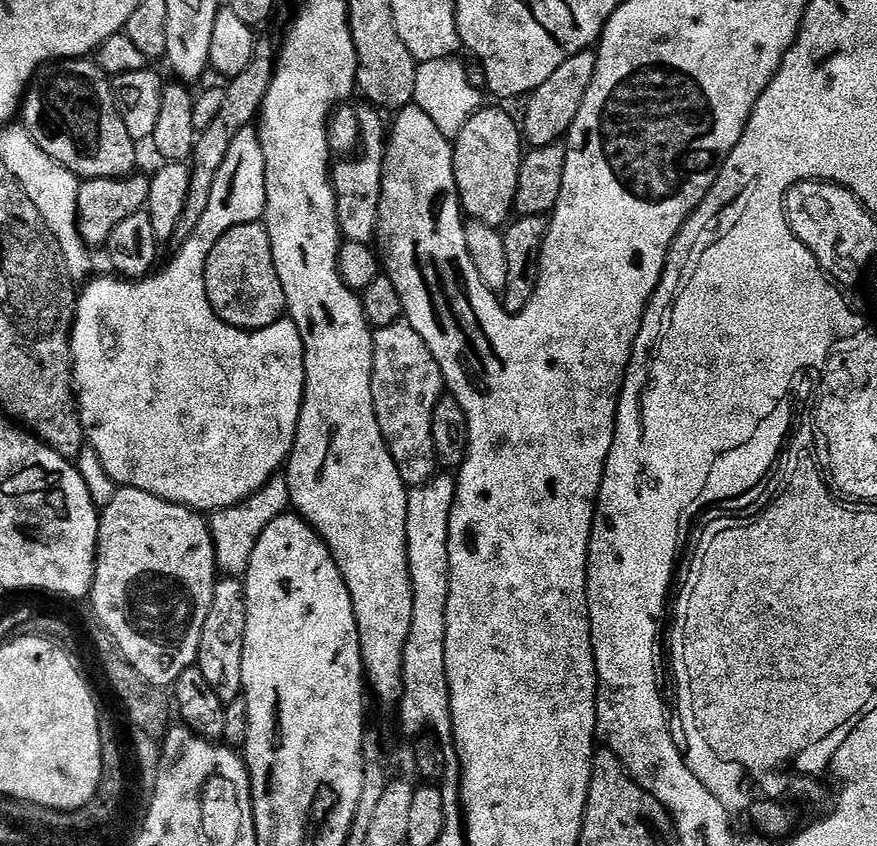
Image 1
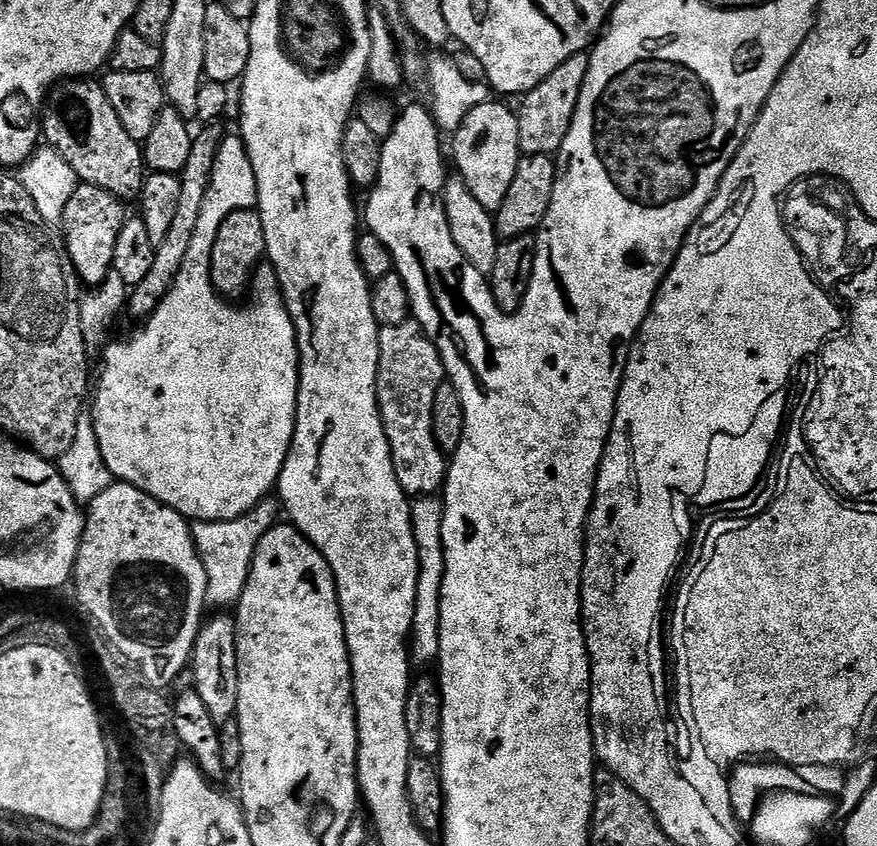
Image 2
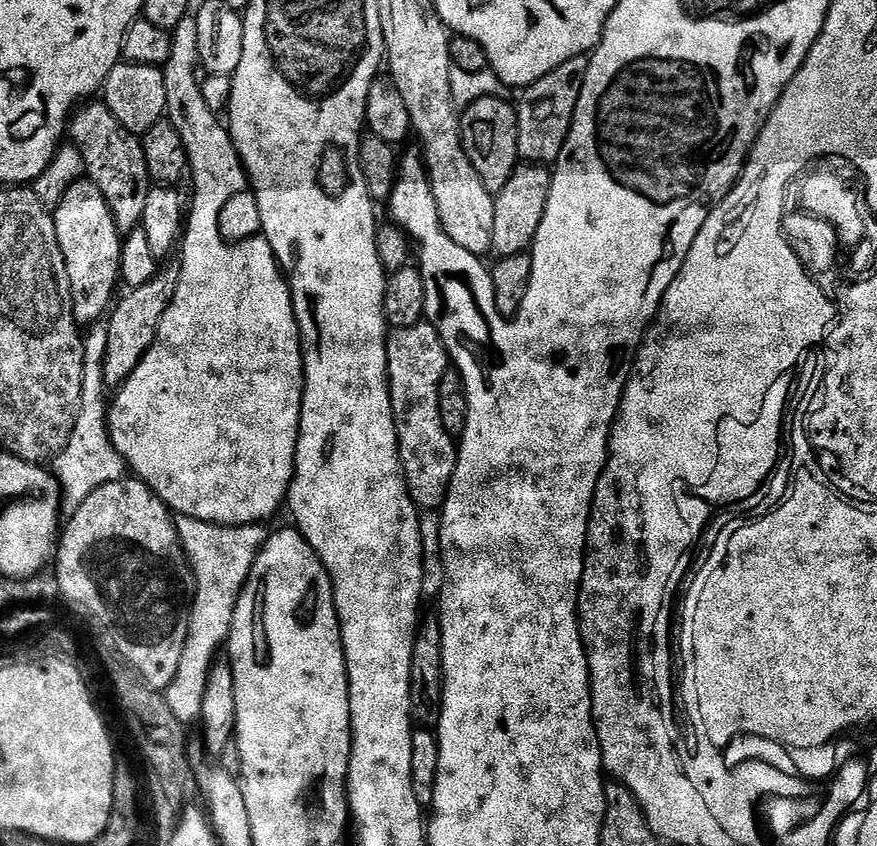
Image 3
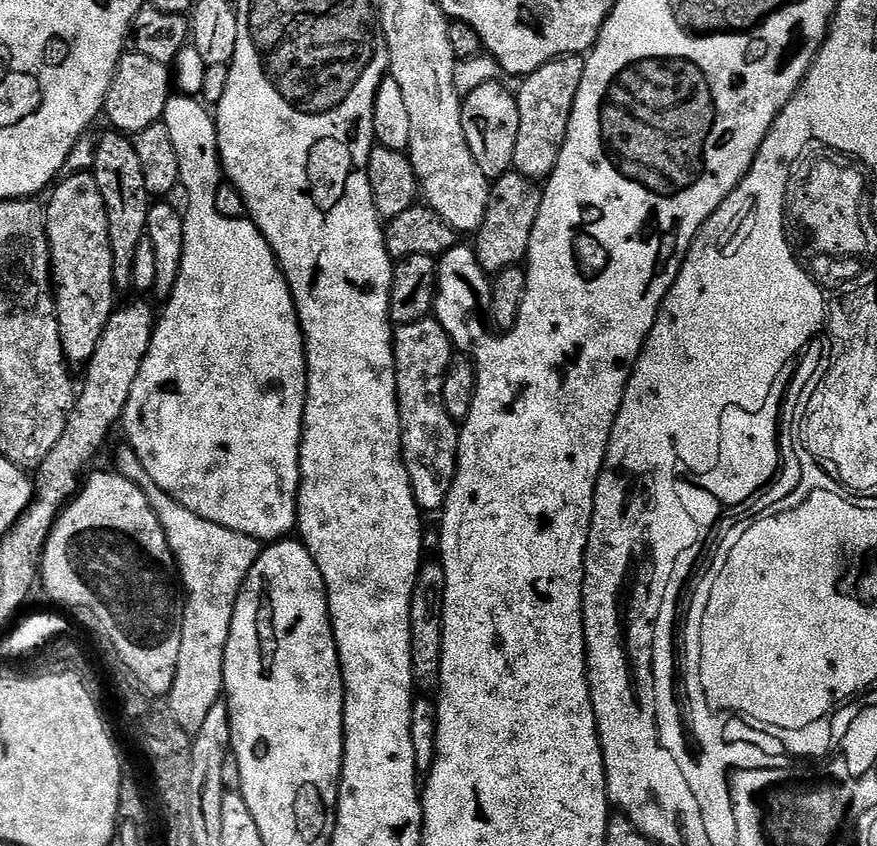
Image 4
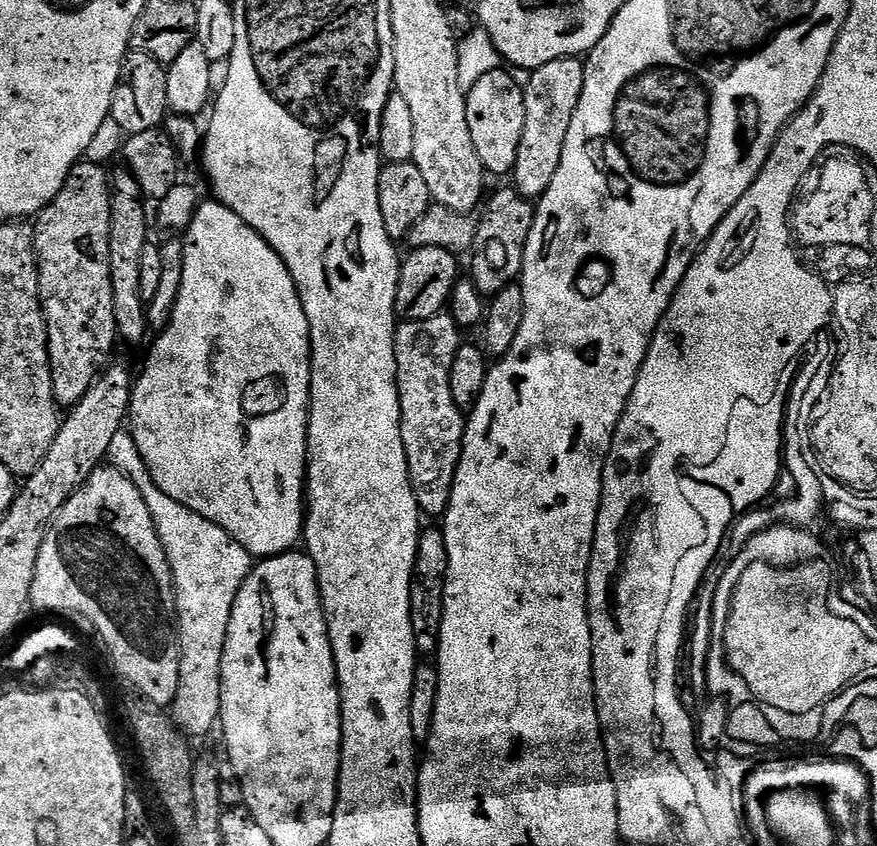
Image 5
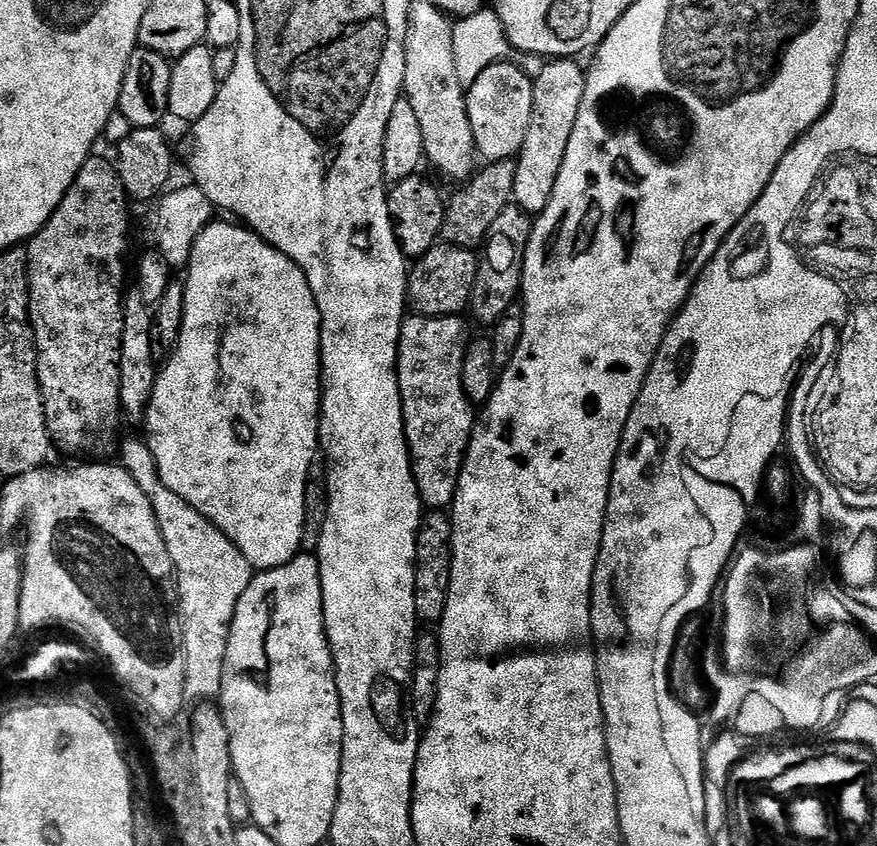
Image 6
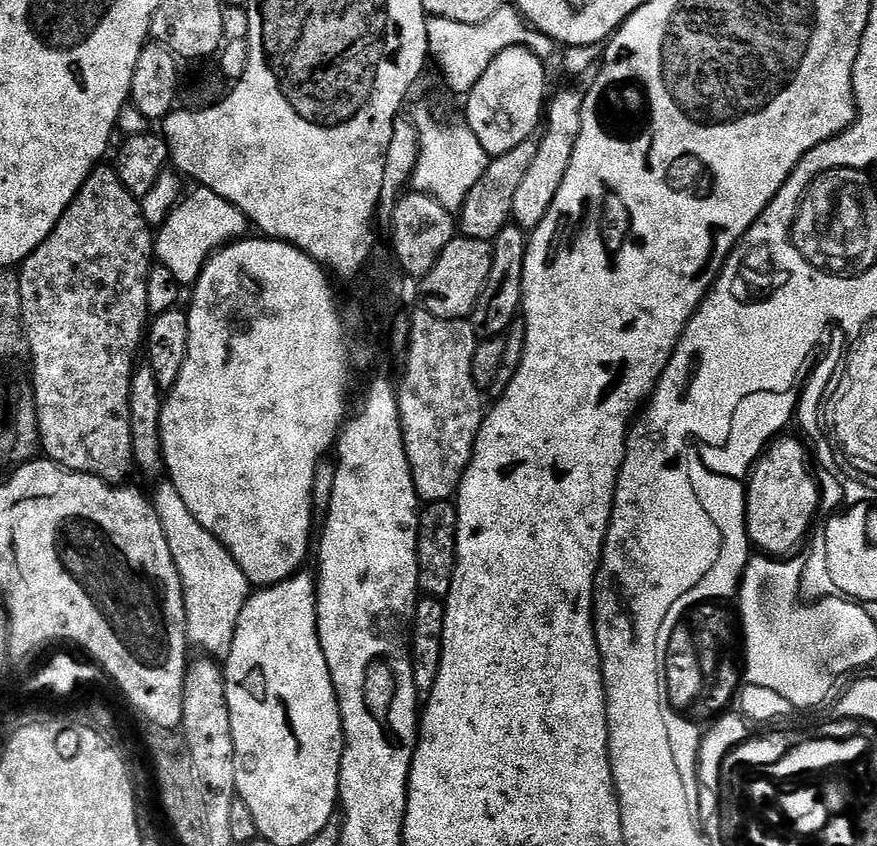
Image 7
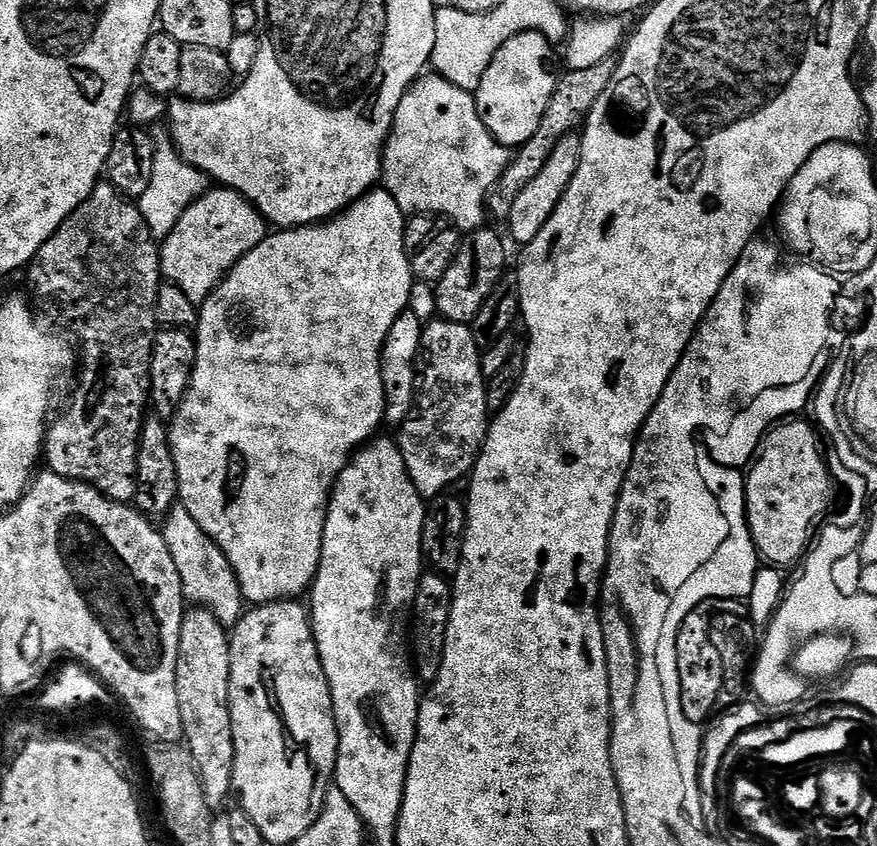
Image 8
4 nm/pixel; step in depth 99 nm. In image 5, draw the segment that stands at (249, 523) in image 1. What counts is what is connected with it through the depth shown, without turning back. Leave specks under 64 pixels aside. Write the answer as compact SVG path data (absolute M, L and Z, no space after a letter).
M122 430L114 434L114 442L110 442L110 450L106 457L111 467L130 478L138 486L150 514L154 518L154 526L160 535L162 546L166 550L166 558L170 562L172 582L176 586L176 614L180 630L180 685L176 701L170 706L174 723L185 736L195 738L204 736L213 727L217 727L220 719L220 699L222 698L222 654L226 646L226 634L230 626L230 618L234 610L234 602L240 593L240 587L246 582L254 567L254 558L237 540L222 526L202 518L202 514L194 514L182 502L174 502L158 482L150 474L146 466L146 458L142 458L142 450L138 450L138 442L134 442L131 430Z

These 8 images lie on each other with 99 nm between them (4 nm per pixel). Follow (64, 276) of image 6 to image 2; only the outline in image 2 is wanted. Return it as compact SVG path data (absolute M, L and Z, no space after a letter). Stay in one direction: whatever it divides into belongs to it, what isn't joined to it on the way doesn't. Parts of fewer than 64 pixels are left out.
M81 182L74 190L74 198L70 198L64 211L62 239L68 248L70 262L80 275L81 285L98 286L112 271L114 242L118 242L118 230L122 230L126 219L124 208L125 201L98 186Z

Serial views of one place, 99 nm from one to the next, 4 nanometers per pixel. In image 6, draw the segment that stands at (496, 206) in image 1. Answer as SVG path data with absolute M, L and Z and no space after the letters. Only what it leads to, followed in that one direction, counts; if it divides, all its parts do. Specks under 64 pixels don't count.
M501 62L482 70L466 90L476 150L485 161L510 160L519 153L534 110L533 83L533 77L526 75L519 63Z

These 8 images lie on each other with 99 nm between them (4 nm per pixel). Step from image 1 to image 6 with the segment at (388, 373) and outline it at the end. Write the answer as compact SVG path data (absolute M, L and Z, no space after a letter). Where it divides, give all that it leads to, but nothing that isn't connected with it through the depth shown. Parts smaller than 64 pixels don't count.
M405 315L400 331L400 345L396 359L398 386L402 398L404 415L404 436L408 440L408 453L412 459L412 473L418 486L421 505L428 510L444 510L456 497L456 487L460 481L460 471L464 465L464 455L468 453L468 443L472 430L478 423L474 406L466 398L462 386L462 362L470 343L468 328L460 316Z

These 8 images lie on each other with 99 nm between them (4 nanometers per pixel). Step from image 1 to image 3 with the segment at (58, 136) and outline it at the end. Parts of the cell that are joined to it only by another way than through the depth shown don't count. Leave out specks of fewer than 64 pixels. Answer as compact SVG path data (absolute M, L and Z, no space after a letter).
M103 102L92 103L85 103L71 113L66 136L82 154L87 179L93 180L98 190L102 190L102 198L106 198L116 229L127 234L141 227L142 213L146 211L146 194L154 187L146 170L144 145L141 137L126 130Z

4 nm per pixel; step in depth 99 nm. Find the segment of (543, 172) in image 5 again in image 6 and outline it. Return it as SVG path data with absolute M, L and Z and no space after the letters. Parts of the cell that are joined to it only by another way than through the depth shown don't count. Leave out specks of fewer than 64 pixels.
M552 58L547 61L542 74L534 77L534 110L526 138L515 157L514 174L515 207L529 214L539 214L546 210L566 158L566 146L570 146L570 134L574 134L574 122L578 122L578 110L584 101L586 90L585 65L576 64L572 58Z

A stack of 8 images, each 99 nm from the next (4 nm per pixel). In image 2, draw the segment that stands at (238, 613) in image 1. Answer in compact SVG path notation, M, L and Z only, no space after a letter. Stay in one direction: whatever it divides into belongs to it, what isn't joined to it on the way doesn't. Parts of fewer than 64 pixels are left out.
M216 614L201 627L192 647L190 673L191 687L201 695L202 702L210 710L214 722L223 726L233 719L238 706L238 638L236 637L236 617L232 614Z

